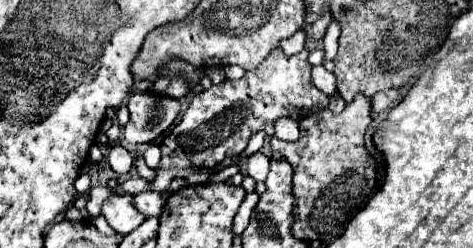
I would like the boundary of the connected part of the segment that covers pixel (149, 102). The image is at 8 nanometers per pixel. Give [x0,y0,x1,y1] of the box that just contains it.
[124,93,180,143]

